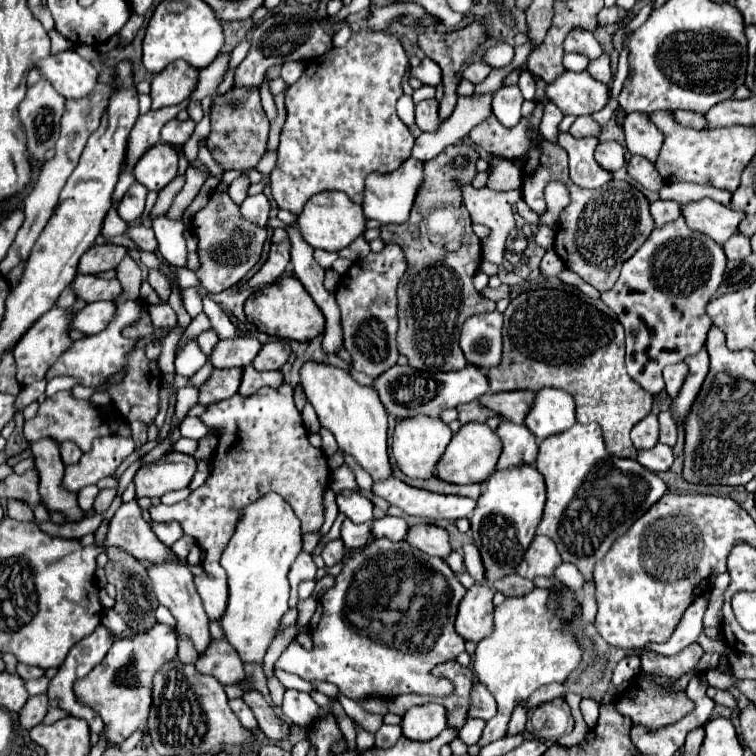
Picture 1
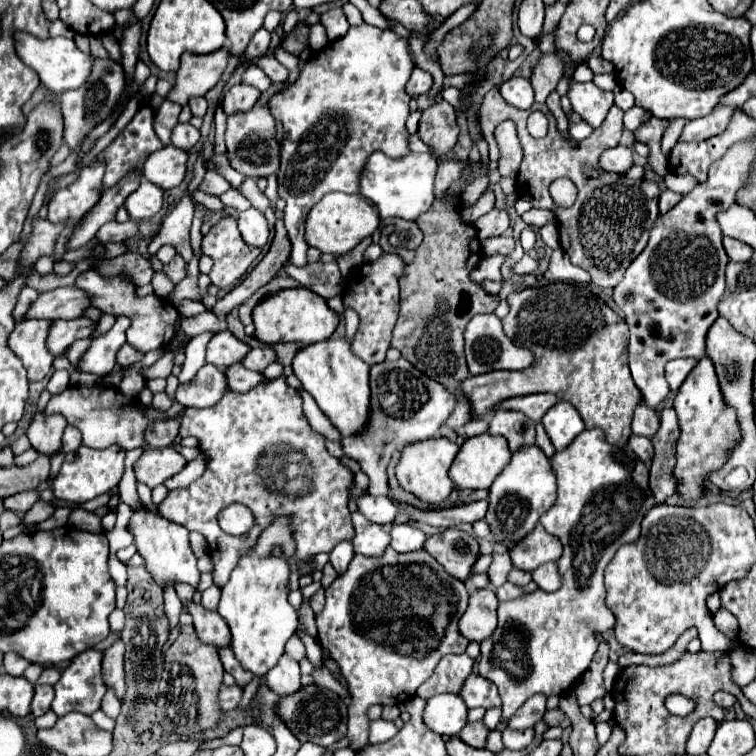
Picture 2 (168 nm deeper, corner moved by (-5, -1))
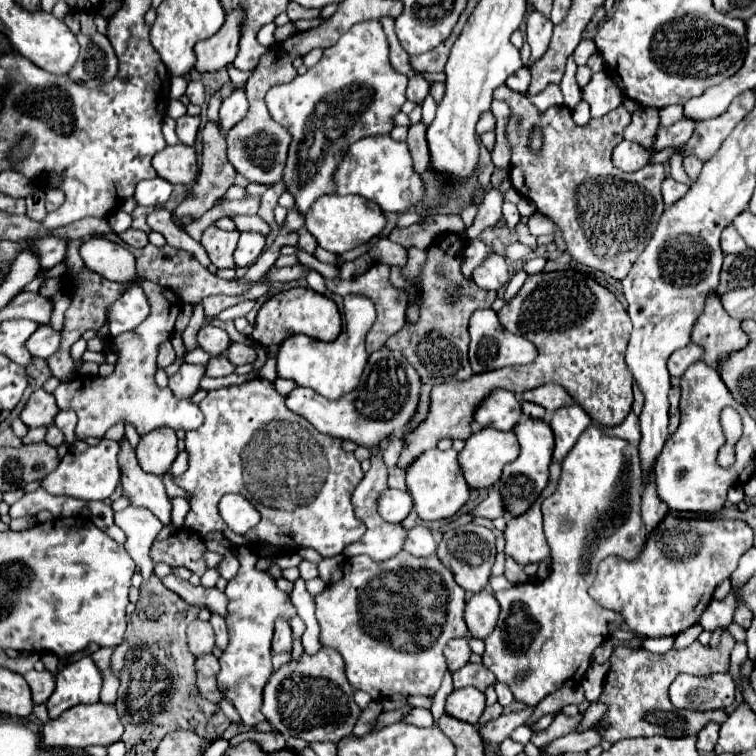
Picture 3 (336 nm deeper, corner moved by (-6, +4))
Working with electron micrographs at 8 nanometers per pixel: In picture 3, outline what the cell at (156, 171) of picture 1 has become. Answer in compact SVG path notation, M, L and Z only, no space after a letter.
M185 144L167 146L153 158L153 168L157 174L171 184L191 184L195 182L197 170L197 154L195 148Z

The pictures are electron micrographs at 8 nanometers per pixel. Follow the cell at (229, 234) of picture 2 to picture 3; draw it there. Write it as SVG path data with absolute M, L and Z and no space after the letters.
M209 226L203 232L201 246L207 250L211 262L217 268L235 268L233 252L235 252L237 240L239 240L239 232L225 232L225 230L219 230L217 226Z

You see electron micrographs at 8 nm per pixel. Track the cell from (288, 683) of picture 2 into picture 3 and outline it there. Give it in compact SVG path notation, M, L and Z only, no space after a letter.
M277 618L275 636L273 636L273 652L281 652L281 650L291 648L291 642L293 642L293 632L291 632L289 622L285 618Z

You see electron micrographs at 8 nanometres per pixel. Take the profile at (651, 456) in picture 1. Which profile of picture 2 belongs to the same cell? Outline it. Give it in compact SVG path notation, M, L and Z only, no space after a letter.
M632 435L630 441L628 441L628 447L630 447L630 449L632 449L632 451L634 451L646 465L652 463L652 459L654 459L654 445L652 445L650 439Z

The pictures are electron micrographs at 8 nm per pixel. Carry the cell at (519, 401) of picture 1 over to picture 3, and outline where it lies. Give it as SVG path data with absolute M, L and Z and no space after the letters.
M545 384L545 386L539 386L539 388L527 390L527 392L523 392L521 398L535 402L535 404L541 404L543 408L547 408L547 414L553 414L555 410L559 410L563 406L575 404L575 400L559 384Z

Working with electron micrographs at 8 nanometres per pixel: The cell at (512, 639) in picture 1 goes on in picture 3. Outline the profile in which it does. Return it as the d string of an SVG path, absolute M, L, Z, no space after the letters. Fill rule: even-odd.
M591 424L591 430L579 438L575 450L563 460L563 472L559 488L549 496L541 510L545 522L545 536L551 548L551 576L543 582L527 582L521 586L511 586L507 590L495 592L495 598L501 604L501 616L497 628L485 638L483 666L487 666L497 680L507 682L513 690L517 702L527 706L537 706L543 698L557 692L563 686L573 686L581 682L585 670L591 664L593 650L603 644L611 630L611 622L623 624L619 612L611 612L597 604L589 594L589 586L595 580L597 564L607 556L619 556L623 560L635 560L645 548L645 530L641 520L641 492L643 478L639 470L639 452L627 440L603 436L597 424ZM527 672L525 680L517 682L515 676Z

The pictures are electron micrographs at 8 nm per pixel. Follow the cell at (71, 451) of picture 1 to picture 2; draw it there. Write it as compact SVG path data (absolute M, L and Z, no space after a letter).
M66 427L66 431L64 431L64 439L62 439L62 451L66 453L66 451L74 451L74 449L78 449L82 445L82 435L80 435L80 431L76 429L76 427Z

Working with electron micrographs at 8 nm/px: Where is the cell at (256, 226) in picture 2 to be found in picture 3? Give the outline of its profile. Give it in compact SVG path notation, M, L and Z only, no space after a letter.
M241 232L241 238L239 238L239 244L237 244L237 250L235 250L235 268L245 268L245 266L251 266L259 256L261 252L265 250L265 238L261 234L255 234L255 232Z

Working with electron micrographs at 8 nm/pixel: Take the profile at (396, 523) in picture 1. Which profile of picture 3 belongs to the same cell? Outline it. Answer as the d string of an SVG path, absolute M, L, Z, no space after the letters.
M415 526L413 530L409 530L407 534L407 542L405 542L405 550L417 558L427 558L433 556L437 550L437 544L429 532L429 528L425 526Z

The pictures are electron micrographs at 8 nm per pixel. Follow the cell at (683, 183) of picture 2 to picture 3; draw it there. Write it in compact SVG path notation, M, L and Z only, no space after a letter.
M683 156L683 168L685 168L685 172L687 172L693 180L697 180L697 176L699 176L699 172L701 172L701 168L703 168L703 162L701 162L697 156Z

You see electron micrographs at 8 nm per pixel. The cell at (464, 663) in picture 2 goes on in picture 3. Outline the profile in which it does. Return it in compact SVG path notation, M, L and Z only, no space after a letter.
M455 638L445 646L445 658L451 672L463 668L469 662L469 656L471 656L471 648L467 644L467 638Z

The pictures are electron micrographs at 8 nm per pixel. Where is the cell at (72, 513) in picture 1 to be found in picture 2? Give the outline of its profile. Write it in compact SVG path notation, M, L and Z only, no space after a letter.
M36 413L26 435L38 453L52 457L52 455L60 453L60 449L62 449L62 435L64 435L66 425L68 423L66 423L66 419L62 419L62 415L46 417L42 413Z

